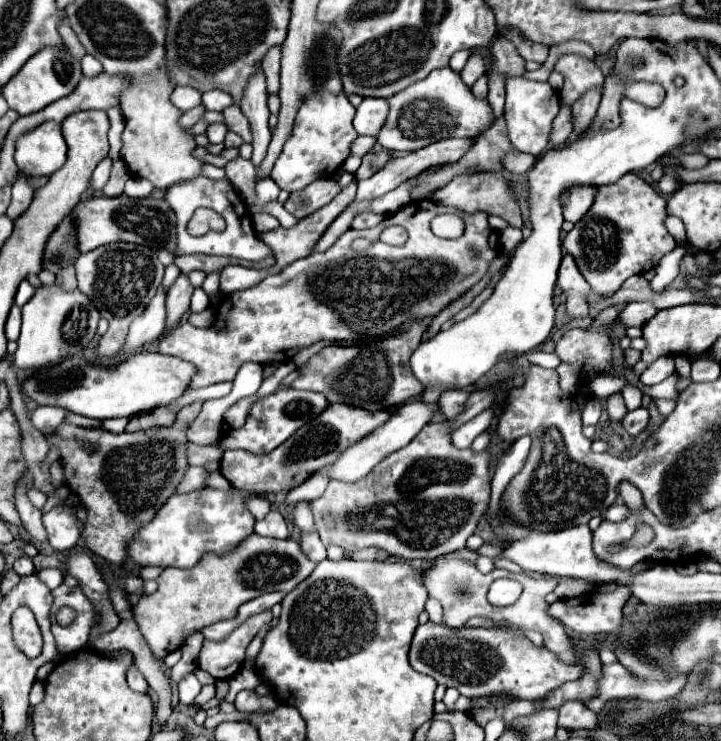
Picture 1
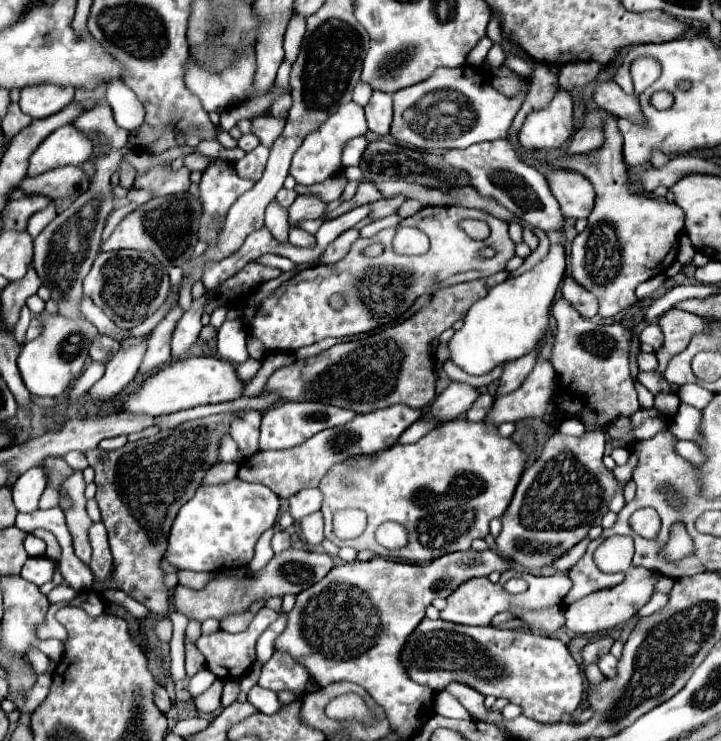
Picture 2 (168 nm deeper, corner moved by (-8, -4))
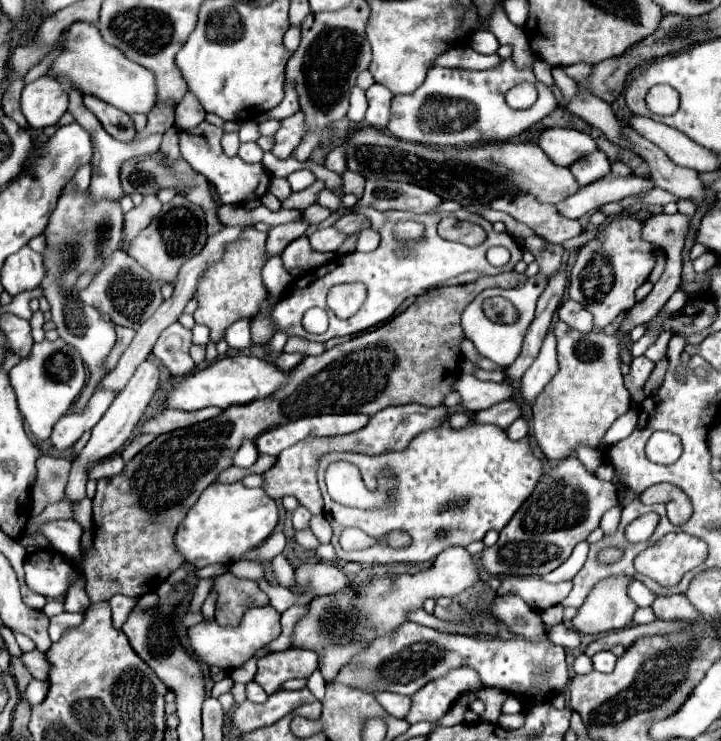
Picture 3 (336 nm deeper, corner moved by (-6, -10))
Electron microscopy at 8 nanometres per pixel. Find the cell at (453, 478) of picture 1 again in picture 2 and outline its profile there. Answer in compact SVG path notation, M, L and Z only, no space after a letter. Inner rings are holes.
M465 418L443 422L415 444L397 444L381 452L377 462L365 470L349 470L349 462L333 466L319 484L323 492L321 514L325 518L325 538L337 546L373 550L379 556L413 564L431 562L433 558L441 558L441 554L469 550L475 538L489 534L491 518L503 516L525 468L525 460L527 456L511 438L497 434L497 426L469 422ZM383 522L405 526L409 532L407 546L399 550L379 546L375 530Z

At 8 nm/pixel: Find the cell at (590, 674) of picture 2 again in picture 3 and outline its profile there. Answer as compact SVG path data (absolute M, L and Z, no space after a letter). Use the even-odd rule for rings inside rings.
M587 654L577 656L577 660L575 660L575 664L573 664L573 670L575 670L575 674L587 674L587 672L591 672L591 670L593 670L591 658L589 658Z

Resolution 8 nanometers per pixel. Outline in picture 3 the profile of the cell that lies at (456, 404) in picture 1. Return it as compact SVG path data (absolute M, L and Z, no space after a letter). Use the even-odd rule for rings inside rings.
M515 400L499 402L491 408L485 408L475 414L475 422L479 424L495 424L499 428L509 428L521 416L521 406Z

